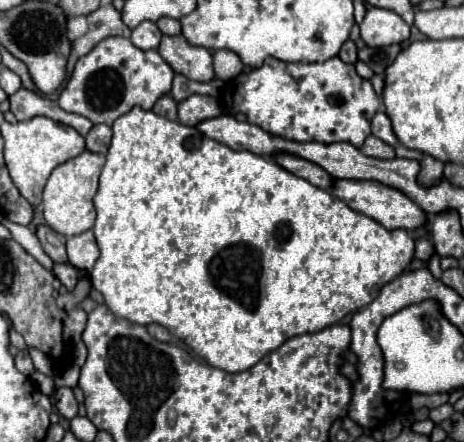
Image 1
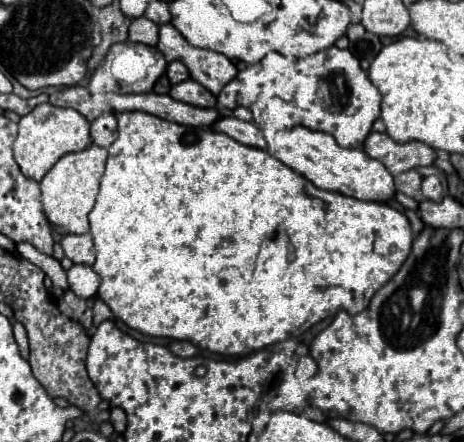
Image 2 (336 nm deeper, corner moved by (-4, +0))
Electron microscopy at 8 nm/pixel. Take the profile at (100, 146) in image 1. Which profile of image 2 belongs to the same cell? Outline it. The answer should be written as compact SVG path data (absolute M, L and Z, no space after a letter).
M103 113L91 123L93 143L99 147L109 147L117 137L117 117L115 113Z

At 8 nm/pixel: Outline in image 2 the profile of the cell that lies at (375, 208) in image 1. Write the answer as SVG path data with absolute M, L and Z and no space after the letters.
M303 125L287 131L277 131L273 139L267 141L267 151L287 167L307 177L319 189L337 191L363 201L387 201L395 193L393 175L383 167L381 161L367 157L363 149L339 147L333 135L323 131L311 131Z

